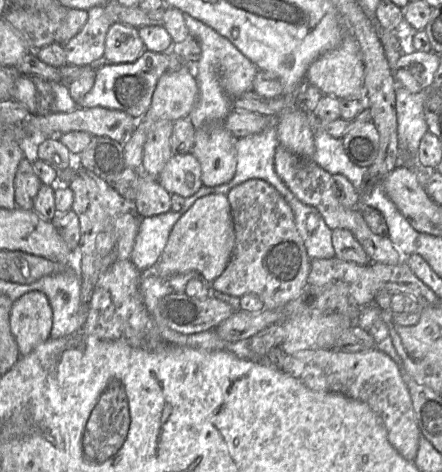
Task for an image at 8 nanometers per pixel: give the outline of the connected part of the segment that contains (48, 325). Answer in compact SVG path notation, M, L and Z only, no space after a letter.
M32 291L13 302L10 328L21 356L48 340L52 326L53 311L44 293Z

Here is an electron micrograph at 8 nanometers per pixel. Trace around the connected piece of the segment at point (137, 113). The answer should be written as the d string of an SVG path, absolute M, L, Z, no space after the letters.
M145 50L132 63L109 64L105 61L98 63L95 70L95 82L92 89L79 101L77 107L104 107L120 110L139 120L148 110L156 85L160 77L170 71L181 68L185 62L174 50L155 53Z

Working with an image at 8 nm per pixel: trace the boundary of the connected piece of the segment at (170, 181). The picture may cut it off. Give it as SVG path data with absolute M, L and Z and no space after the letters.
M191 152L173 154L159 174L157 181L171 195L178 194L188 198L203 185L200 163Z

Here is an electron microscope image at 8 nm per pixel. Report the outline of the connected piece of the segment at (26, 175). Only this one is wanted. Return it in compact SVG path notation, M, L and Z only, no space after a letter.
M30 151L20 161L16 171L14 179L15 203L22 210L33 210L35 198L42 185L33 168L32 161L35 159L33 152Z

